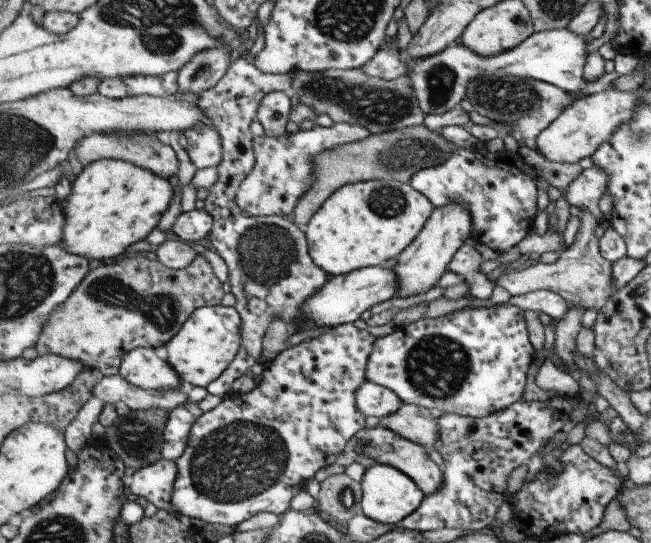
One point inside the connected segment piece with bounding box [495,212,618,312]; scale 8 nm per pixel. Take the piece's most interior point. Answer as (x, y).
(582, 275)

